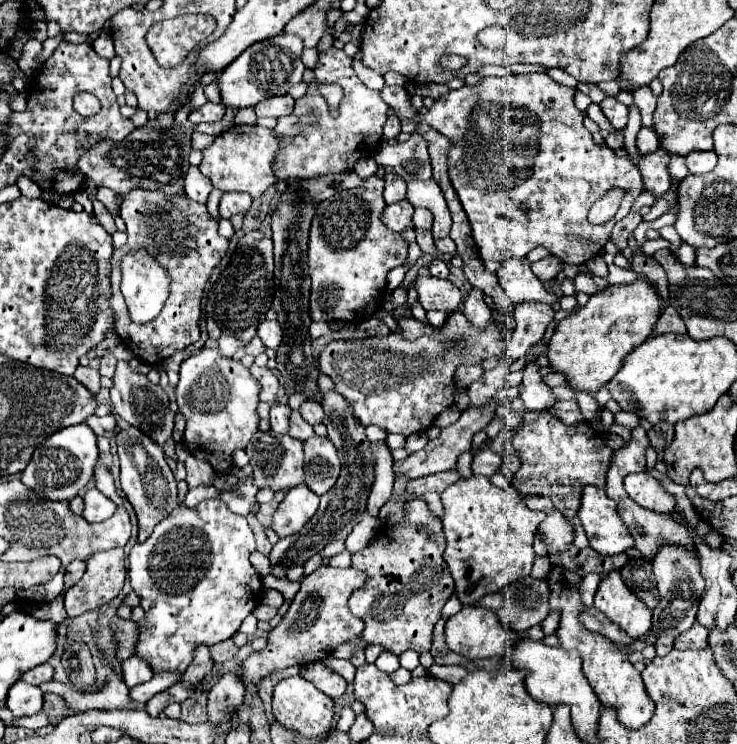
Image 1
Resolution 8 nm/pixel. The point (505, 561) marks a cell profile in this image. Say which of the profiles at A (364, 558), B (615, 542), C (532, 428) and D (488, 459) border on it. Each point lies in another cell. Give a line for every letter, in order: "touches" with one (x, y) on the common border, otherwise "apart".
A: touches (443, 556)
B: apart
C: touches (518, 491)
D: touches (481, 475)

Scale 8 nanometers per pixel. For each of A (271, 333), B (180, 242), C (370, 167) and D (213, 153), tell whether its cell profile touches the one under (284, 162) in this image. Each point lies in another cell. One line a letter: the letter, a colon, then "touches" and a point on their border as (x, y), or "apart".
A: apart
B: apart
C: touches (359, 160)
D: touches (275, 154)

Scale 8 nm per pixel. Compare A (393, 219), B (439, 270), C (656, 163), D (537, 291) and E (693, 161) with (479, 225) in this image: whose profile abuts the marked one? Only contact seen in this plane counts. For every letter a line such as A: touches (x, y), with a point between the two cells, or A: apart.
A: apart
B: apart
C: touches (641, 176)
D: touches (513, 257)
E: apart

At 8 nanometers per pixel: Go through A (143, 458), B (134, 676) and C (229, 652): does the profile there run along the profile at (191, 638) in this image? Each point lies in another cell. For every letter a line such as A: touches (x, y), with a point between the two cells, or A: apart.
A: touches (158, 524)
B: touches (144, 663)
C: touches (220, 641)

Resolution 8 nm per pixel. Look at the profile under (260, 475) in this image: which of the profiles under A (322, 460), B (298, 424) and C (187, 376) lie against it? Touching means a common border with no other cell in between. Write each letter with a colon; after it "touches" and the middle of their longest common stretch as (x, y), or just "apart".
A: touches (303, 463)
B: touches (295, 438)
C: touches (250, 439)

